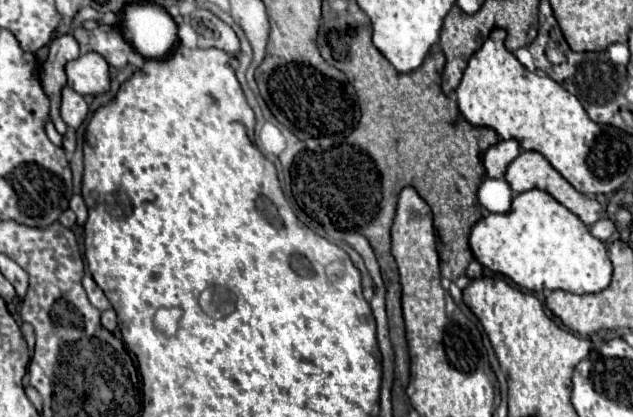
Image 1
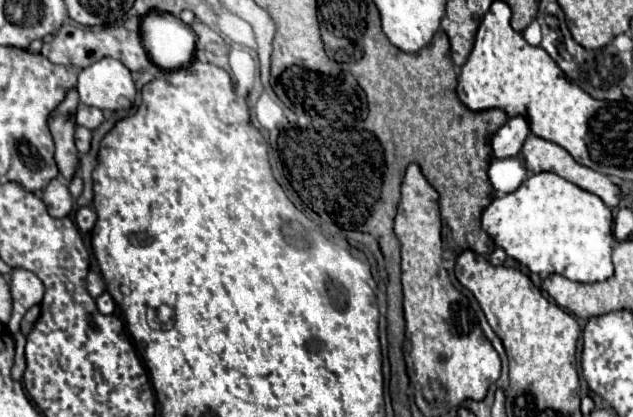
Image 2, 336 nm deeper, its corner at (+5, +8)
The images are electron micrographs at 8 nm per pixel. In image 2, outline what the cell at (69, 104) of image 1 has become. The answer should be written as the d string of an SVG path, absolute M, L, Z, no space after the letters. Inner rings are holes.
M79 106L77 110L77 124L85 126L89 130L97 130L103 124L103 112L99 108L89 108L89 106Z

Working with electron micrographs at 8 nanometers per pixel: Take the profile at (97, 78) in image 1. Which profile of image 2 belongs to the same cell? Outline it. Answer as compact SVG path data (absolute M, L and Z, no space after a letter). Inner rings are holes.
M101 58L99 62L81 70L77 92L85 106L95 106L99 110L119 110L119 98L125 96L133 100L137 88L131 72L119 60Z

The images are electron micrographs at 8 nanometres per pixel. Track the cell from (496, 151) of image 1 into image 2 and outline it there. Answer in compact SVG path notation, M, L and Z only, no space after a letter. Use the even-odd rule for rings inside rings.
M515 116L509 118L493 136L491 146L497 158L509 158L509 156L517 156L523 148L523 142L529 134L529 124L523 116Z

